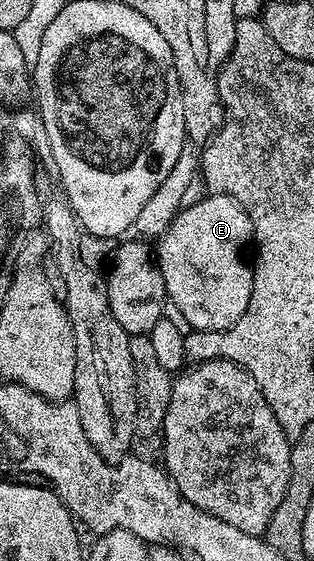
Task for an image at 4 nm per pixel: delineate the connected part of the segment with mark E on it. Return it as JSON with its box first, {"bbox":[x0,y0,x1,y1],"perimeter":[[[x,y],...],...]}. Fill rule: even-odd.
{"bbox":[158,193,252,331],"perimeter":[[[211,193],[196,205],[181,209],[168,230],[159,236],[158,266],[164,278],[164,288],[171,306],[172,303],[176,306],[175,314],[191,330],[225,331],[234,325],[234,321],[238,321],[238,317],[242,317],[242,313],[246,313],[252,292],[252,267],[249,260],[248,263],[244,260],[244,250],[247,247],[249,250],[252,242],[252,222],[246,209],[242,209],[242,205],[238,205],[238,201],[230,197]]]}

